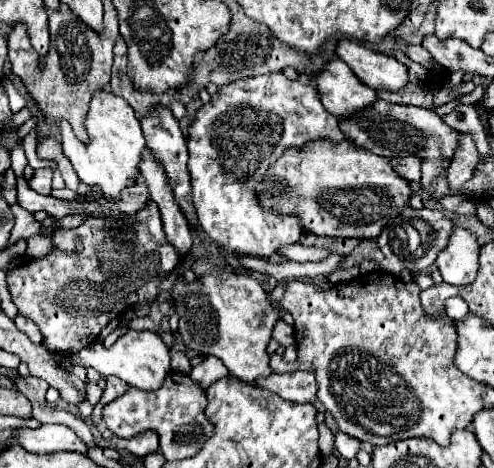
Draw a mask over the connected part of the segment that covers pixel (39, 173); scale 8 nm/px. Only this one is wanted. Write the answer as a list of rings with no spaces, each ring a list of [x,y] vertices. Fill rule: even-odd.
[[[39,168],[33,172],[33,178],[29,180],[29,188],[39,194],[51,194],[51,168]]]

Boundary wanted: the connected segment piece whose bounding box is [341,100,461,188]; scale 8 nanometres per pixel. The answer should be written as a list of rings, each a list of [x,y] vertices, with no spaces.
[[[377,100],[373,106],[357,112],[349,120],[341,122],[341,130],[349,136],[349,140],[361,148],[367,148],[373,154],[381,154],[385,158],[393,156],[419,156],[421,158],[421,186],[429,188],[433,180],[447,172],[453,154],[459,146],[459,134],[455,128],[447,126],[443,118],[427,108],[417,106],[401,106],[389,104],[385,100]]]

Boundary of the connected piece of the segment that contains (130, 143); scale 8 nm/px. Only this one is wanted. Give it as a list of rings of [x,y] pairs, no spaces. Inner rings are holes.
[[[101,90],[93,94],[89,114],[87,114],[87,134],[89,144],[83,144],[75,138],[69,122],[61,122],[61,144],[63,154],[71,160],[77,176],[83,182],[93,182],[101,188],[101,194],[109,204],[121,200],[121,190],[135,186],[139,178],[139,164],[141,154],[145,150],[145,138],[141,132],[141,124],[133,114],[133,108],[119,96],[111,94],[109,90]]]

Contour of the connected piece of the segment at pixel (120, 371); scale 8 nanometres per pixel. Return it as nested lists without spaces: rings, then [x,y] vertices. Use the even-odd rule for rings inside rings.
[[[127,330],[123,336],[117,338],[117,342],[111,348],[103,348],[100,343],[95,342],[77,352],[67,356],[67,364],[79,364],[79,366],[91,366],[103,376],[119,376],[125,380],[129,386],[141,388],[141,390],[157,390],[171,370],[171,358],[169,358],[169,348],[161,340],[157,332],[137,332],[137,330]]]

